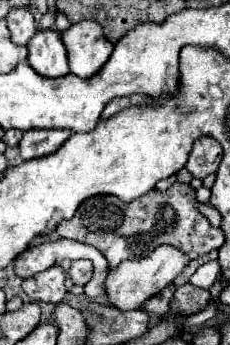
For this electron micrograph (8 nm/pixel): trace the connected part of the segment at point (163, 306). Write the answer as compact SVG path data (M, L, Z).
M168 285L162 293L158 293L158 295L154 295L154 297L150 297L150 301L146 301L146 305L144 305L144 311L148 311L148 313L154 313L154 315L164 315L164 313L168 313L168 303L170 303L170 299L172 299L172 295L174 295L174 291L176 291L176 287L174 285Z

